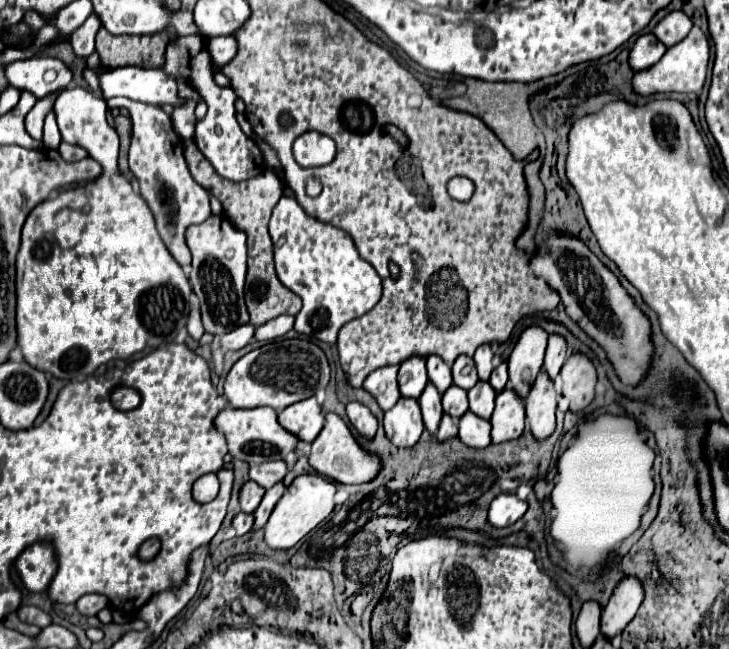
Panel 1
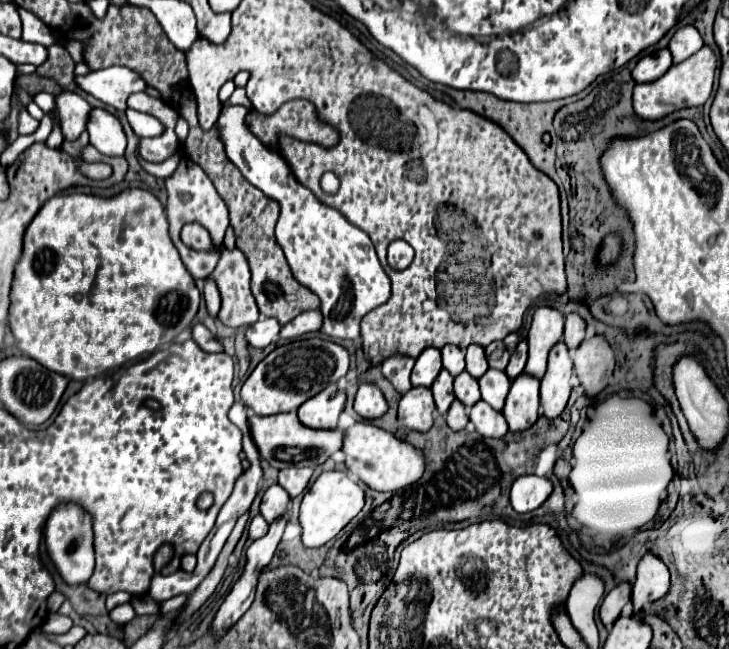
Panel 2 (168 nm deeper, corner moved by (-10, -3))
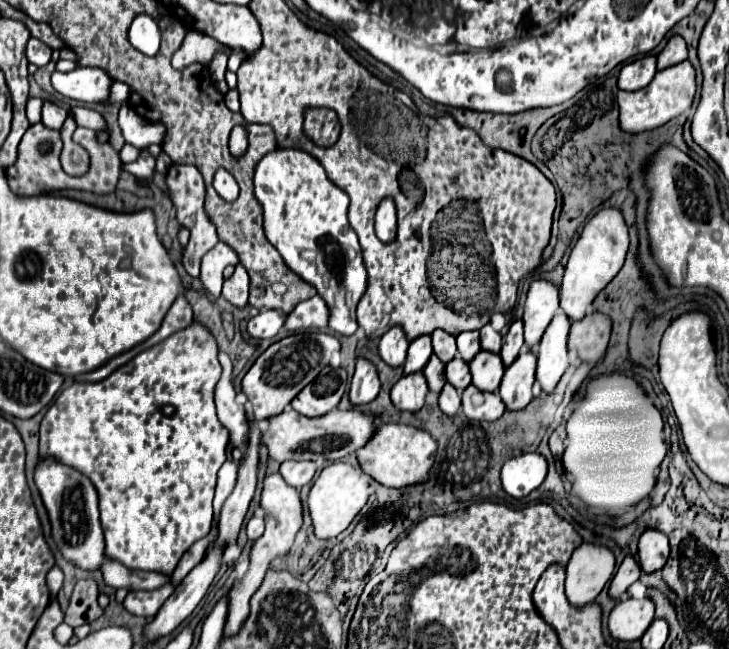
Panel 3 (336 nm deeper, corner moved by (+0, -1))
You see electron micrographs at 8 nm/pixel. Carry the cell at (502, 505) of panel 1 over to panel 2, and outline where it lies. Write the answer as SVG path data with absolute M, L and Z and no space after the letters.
M524 475L518 477L512 485L510 505L516 513L530 513L538 509L548 499L550 493L552 493L552 483L548 479L536 475Z

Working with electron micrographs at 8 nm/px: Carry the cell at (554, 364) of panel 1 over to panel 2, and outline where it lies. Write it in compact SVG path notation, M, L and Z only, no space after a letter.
M574 313L566 315L564 343L566 343L566 347L568 347L568 351L570 351L570 353L574 353L574 351L576 351L576 347L584 341L584 335L586 335L584 331L586 331L586 323L584 323L578 315L574 315Z

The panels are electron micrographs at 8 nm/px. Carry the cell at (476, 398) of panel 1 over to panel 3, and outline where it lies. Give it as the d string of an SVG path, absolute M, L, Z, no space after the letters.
M480 351L470 361L470 371L472 371L472 383L478 389L494 393L504 375L504 365L502 365L502 359L498 357L498 353Z

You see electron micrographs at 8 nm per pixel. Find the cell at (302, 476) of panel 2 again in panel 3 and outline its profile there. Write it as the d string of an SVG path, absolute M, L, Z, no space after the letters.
M284 461L280 465L280 473L292 487L304 487L308 485L316 475L316 463L314 461Z

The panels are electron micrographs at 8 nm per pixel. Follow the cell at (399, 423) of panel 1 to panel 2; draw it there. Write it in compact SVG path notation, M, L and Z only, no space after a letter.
M412 387L398 407L398 421L408 431L426 433L432 427L432 413L436 411L432 391L428 387Z

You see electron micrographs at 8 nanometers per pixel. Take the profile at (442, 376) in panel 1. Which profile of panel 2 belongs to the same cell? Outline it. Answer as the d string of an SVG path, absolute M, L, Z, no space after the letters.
M446 345L442 349L442 365L452 377L460 375L464 371L464 351L454 345Z

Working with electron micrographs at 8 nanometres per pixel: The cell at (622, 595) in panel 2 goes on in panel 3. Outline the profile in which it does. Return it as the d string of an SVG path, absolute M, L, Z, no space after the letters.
M626 555L626 559L622 561L620 569L616 571L612 583L610 583L610 597L612 599L618 599L622 591L626 591L628 585L632 585L634 581L638 581L642 569L640 569L640 563L634 559L634 555Z

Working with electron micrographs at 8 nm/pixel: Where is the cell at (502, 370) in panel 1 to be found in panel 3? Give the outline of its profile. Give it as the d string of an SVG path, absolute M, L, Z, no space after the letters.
M522 319L514 321L510 325L510 331L506 333L504 337L504 345L502 345L502 351L500 351L500 357L504 361L504 365L512 365L514 359L518 357L520 349L524 347L524 337L522 337Z

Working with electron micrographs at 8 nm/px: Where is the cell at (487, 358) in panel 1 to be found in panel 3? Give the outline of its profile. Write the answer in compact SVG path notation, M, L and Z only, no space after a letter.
M486 323L486 325L480 329L480 341L482 341L482 349L492 351L492 353L500 353L502 335L500 335L498 331L494 331L490 323Z

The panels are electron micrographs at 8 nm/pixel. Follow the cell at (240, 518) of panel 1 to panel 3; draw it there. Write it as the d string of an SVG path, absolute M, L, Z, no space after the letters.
M258 511L250 521L248 521L248 539L256 541L264 533L264 515Z

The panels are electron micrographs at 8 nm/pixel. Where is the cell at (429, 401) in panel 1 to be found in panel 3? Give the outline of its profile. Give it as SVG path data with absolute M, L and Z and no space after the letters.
M430 357L430 361L426 363L426 369L424 369L424 375L426 375L426 381L428 381L428 387L430 391L440 391L446 383L446 375L444 375L444 363L438 361L438 357Z

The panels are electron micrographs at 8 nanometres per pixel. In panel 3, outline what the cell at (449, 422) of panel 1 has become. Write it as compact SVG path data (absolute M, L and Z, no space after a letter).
M446 383L440 391L440 401L438 401L442 413L446 415L456 415L460 409L460 391L454 389L454 385Z

